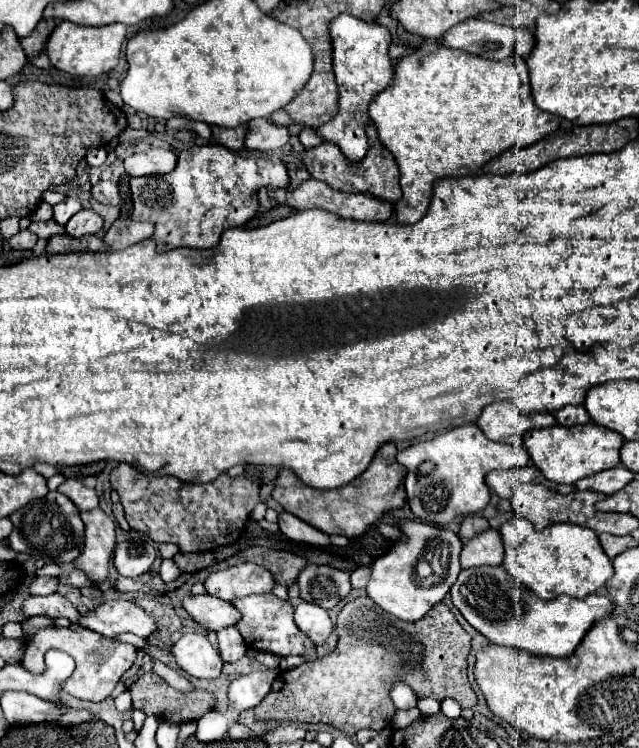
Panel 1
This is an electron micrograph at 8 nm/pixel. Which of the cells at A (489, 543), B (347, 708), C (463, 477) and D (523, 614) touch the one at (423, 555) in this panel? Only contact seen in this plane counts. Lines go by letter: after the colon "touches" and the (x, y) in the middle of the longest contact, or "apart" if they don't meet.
A: touches (460, 554)
B: touches (397, 617)
C: touches (428, 523)
D: touches (455, 580)

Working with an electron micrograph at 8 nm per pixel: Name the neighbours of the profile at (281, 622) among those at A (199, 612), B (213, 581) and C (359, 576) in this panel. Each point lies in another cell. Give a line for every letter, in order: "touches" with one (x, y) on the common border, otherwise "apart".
A: touches (238, 613)
B: touches (252, 594)
C: apart

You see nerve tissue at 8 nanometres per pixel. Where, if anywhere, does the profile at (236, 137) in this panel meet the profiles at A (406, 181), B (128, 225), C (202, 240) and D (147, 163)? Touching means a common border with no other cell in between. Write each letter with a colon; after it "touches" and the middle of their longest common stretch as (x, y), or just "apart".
A: apart
B: apart
C: touches (232, 150)
D: apart

